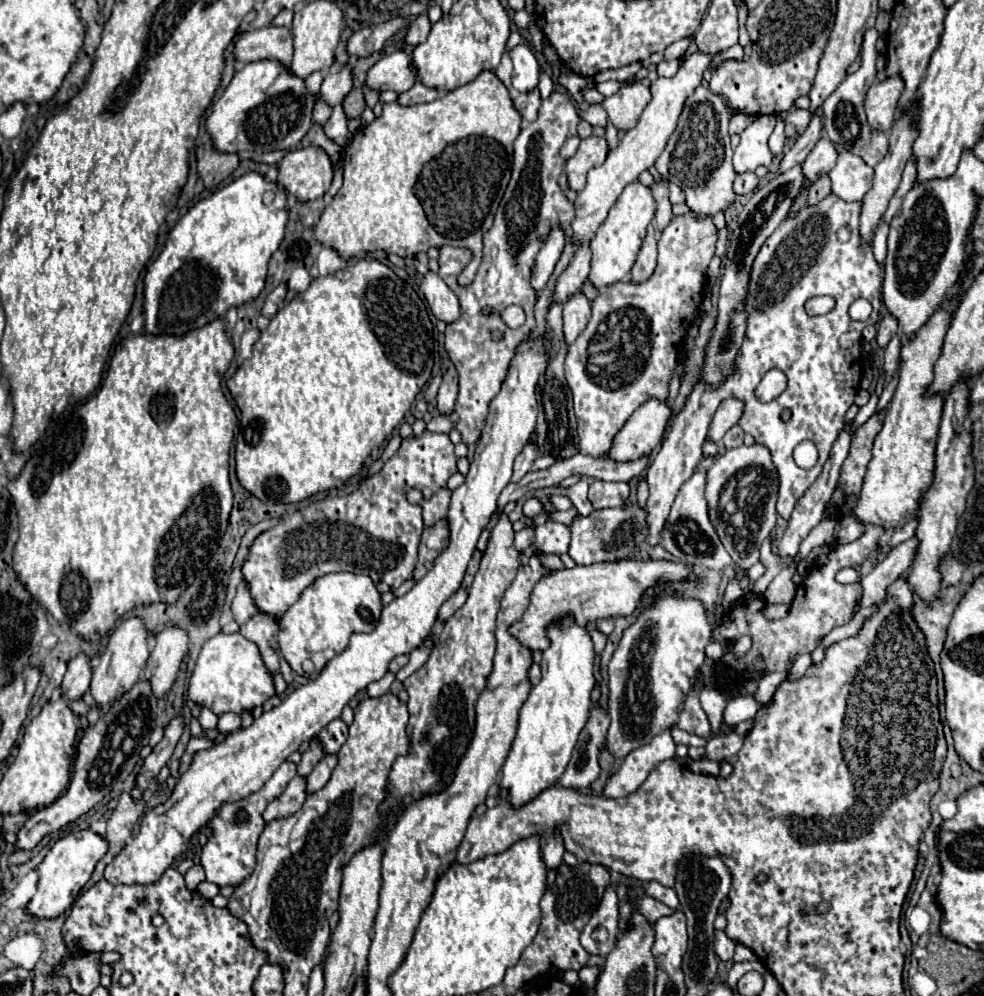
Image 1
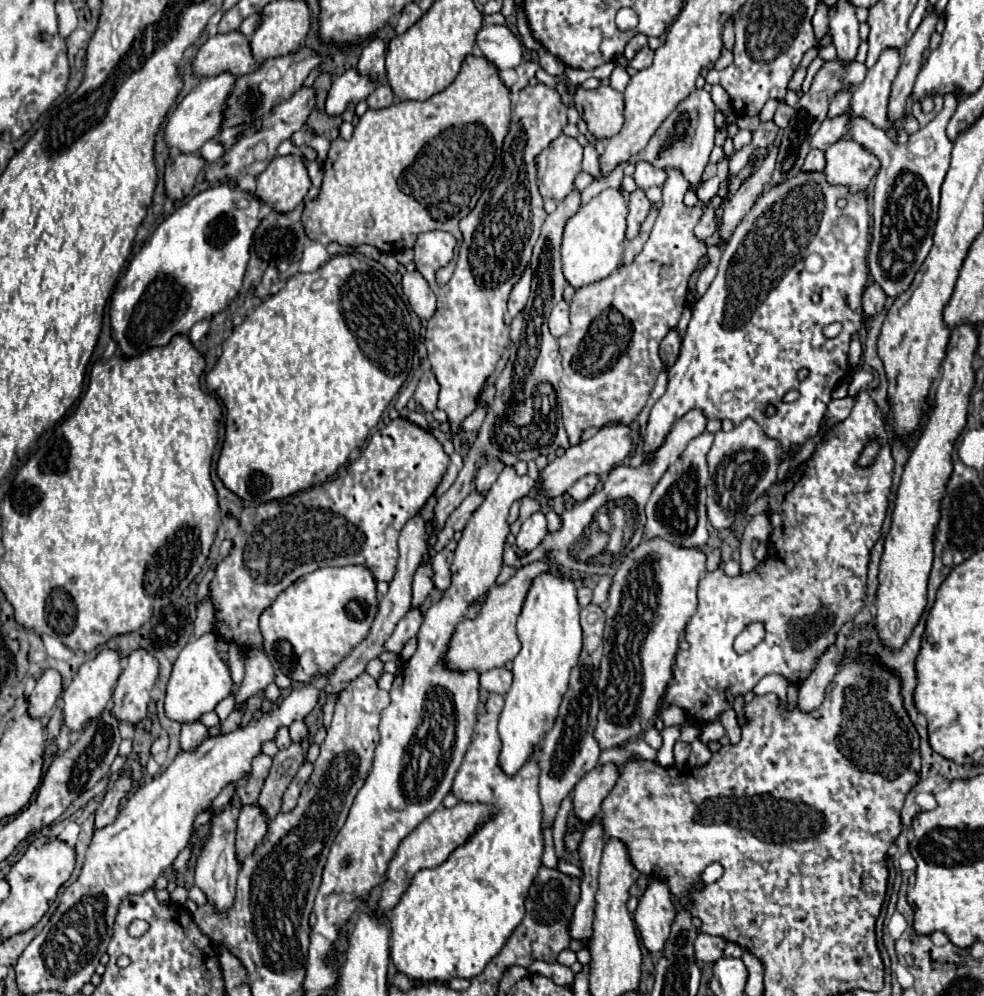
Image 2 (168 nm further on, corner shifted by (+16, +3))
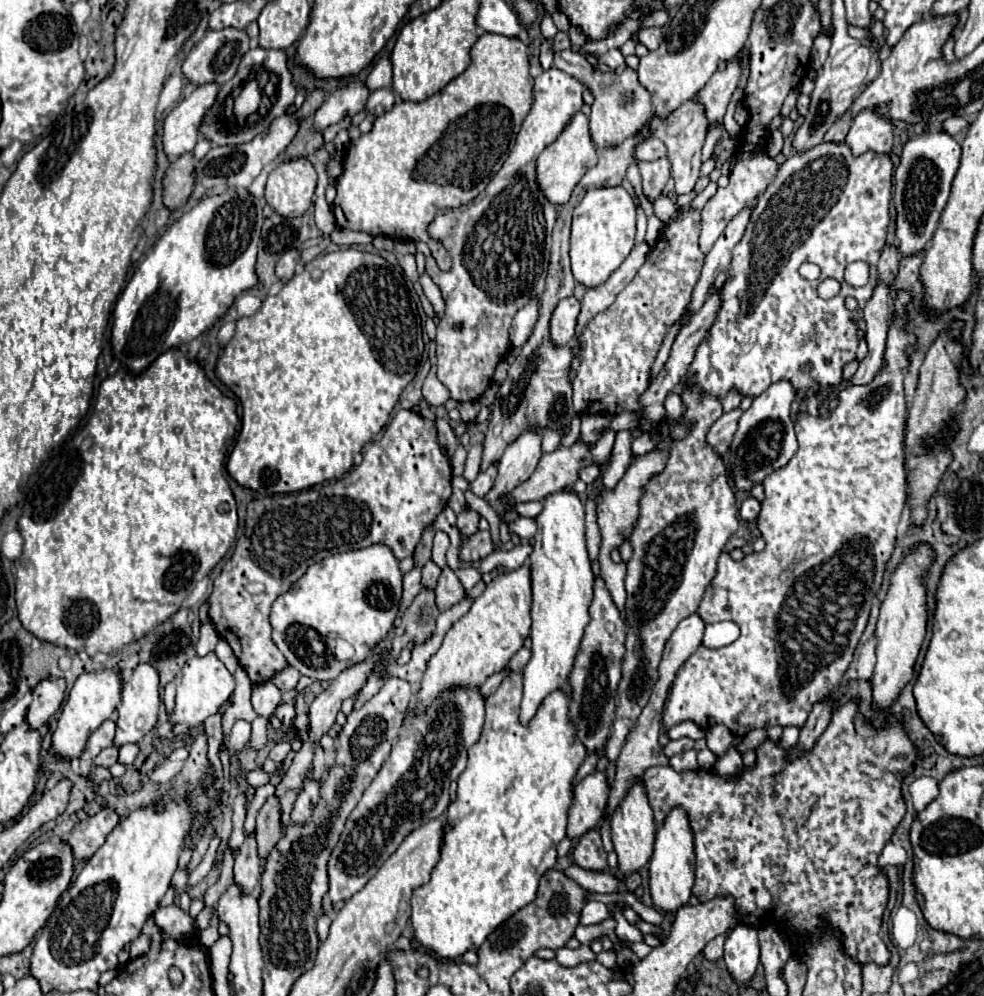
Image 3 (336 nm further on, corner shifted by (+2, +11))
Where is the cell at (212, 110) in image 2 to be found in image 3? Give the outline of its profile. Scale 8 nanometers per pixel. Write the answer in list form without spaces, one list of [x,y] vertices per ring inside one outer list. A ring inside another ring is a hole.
[[[218,84],[198,86],[166,116],[162,126],[162,148],[168,158],[178,158],[194,150],[194,144],[198,140],[198,126],[204,118],[206,108],[214,104],[216,92]]]

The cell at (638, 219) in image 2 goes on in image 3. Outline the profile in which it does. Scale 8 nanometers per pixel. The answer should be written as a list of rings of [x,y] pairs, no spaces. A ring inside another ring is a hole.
[[[664,156],[662,160],[654,162],[640,162],[640,174],[644,184],[644,196],[646,198],[658,198],[670,178],[670,160]]]

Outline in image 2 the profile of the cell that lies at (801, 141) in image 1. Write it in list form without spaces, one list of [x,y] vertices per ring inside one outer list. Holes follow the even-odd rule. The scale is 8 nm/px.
[[[772,146],[770,152],[766,154],[766,158],[760,164],[760,170],[756,168],[752,172],[752,176],[748,180],[742,182],[742,186],[738,188],[738,192],[732,196],[732,200],[728,202],[726,210],[724,210],[724,218],[722,218],[722,226],[720,226],[720,236],[722,240],[728,240],[734,232],[734,228],[740,224],[740,220],[750,212],[752,204],[756,202],[756,198],[760,196],[760,192],[764,190],[764,184],[768,184],[772,172],[774,172],[774,164],[776,164],[776,152],[778,146]]]

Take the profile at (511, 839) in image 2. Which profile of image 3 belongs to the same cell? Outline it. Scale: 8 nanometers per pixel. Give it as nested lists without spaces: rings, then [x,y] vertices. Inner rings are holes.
[[[520,648],[514,658],[508,662],[506,670],[508,674],[504,676],[502,684],[498,686],[498,690],[486,698],[486,722],[484,722],[484,728],[482,728],[482,736],[480,740],[468,750],[468,764],[462,772],[462,776],[458,778],[458,788],[456,788],[456,800],[452,800],[448,804],[448,810],[446,810],[446,824],[444,824],[444,836],[442,836],[442,846],[440,846],[440,862],[436,864],[434,872],[432,872],[432,878],[428,884],[420,886],[414,890],[412,894],[412,926],[414,926],[414,936],[416,940],[432,950],[436,956],[440,958],[458,958],[462,956],[466,950],[470,948],[478,948],[486,938],[488,934],[492,934],[506,918],[510,918],[514,912],[518,912],[520,908],[524,908],[526,904],[530,904],[536,896],[536,888],[538,888],[538,880],[542,878],[542,874],[546,870],[550,870],[554,864],[556,864],[556,846],[558,842],[566,836],[566,820],[568,820],[568,810],[570,810],[570,804],[574,800],[574,776],[578,772],[578,768],[582,766],[588,750],[586,746],[578,740],[578,730],[576,726],[572,724],[570,720],[570,692],[564,690],[564,688],[558,688],[554,690],[552,694],[548,694],[538,712],[534,714],[534,718],[528,722],[528,724],[522,724],[520,722],[520,700],[522,700],[522,670],[524,666],[528,664],[530,660],[530,648]]]

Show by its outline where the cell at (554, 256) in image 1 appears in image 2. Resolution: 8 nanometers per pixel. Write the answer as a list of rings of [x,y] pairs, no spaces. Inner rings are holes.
[[[528,266],[520,280],[516,282],[516,286],[510,292],[510,300],[508,300],[508,312],[506,312],[506,322],[512,322],[512,318],[526,306],[526,300],[530,296],[530,282],[532,282],[532,268]]]

